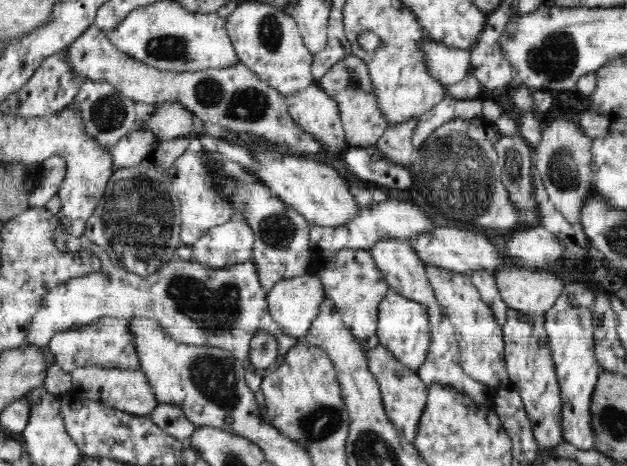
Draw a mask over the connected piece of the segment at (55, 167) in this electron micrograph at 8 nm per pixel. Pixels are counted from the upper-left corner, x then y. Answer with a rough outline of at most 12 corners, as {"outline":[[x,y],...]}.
{"outline":[[65,159],[42,163],[41,179],[29,194],[30,206],[46,206],[58,195]]}

